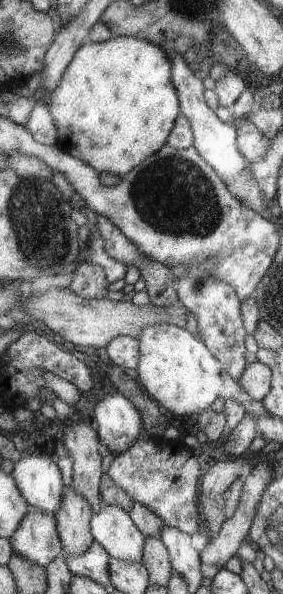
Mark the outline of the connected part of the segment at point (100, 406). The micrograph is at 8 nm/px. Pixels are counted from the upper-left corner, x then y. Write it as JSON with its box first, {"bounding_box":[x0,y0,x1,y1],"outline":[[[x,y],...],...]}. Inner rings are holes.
{"bounding_box":[90,390,142,456],"outline":[[[118,390],[110,391],[96,401],[90,413],[98,424],[98,438],[103,448],[120,456],[130,450],[136,444],[136,436],[140,436],[142,418],[139,410]]]}

